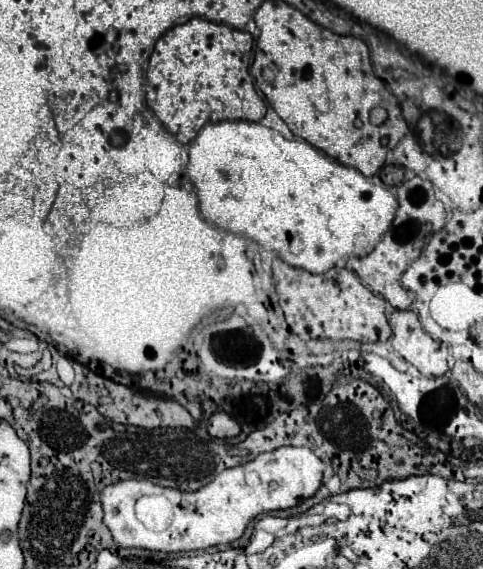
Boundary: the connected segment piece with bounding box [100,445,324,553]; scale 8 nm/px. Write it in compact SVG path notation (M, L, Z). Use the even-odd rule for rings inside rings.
M278 447L266 453L256 455L256 459L246 461L242 465L224 469L216 475L214 481L202 485L198 491L178 491L160 485L152 485L150 481L118 481L114 485L104 487L100 493L100 501L104 507L104 525L110 529L112 539L118 547L140 547L152 551L196 551L232 543L244 535L246 525L266 511L288 509L304 501L304 497L312 497L322 483L324 463L314 455L310 447Z

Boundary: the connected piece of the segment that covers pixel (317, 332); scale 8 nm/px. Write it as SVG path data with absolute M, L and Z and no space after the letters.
M278 257L272 263L272 271L286 321L290 329L304 341L320 337L354 339L364 343L390 339L392 329L386 319L386 301L364 287L352 271L344 267L332 267L328 273L314 275L304 269L292 267Z

